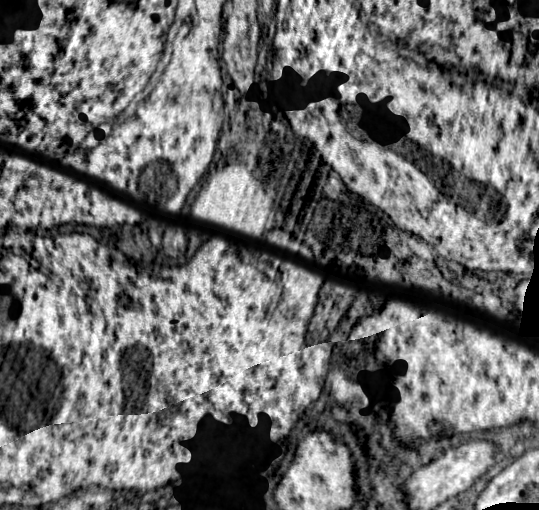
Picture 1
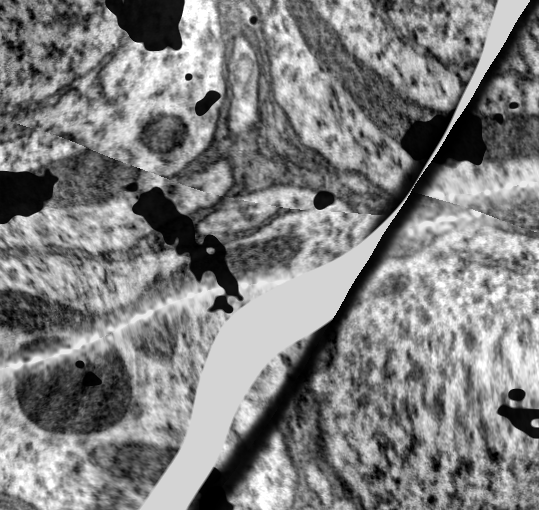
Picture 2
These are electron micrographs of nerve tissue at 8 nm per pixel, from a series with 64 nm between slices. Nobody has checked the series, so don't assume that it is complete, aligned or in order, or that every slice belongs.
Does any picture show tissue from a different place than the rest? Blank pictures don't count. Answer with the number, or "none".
none

